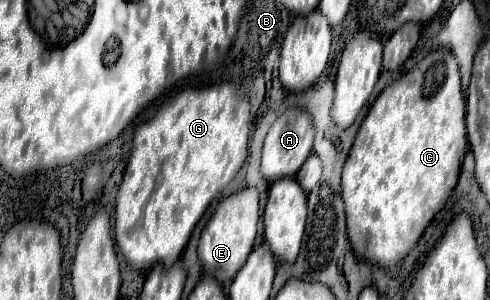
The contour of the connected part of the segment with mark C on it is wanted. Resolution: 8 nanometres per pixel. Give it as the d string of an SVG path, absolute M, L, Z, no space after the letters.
M437 49L433 53L429 53L421 63L417 63L407 75L403 75L399 81L395 81L393 85L389 85L387 89L381 91L381 95L377 97L377 101L373 103L373 107L369 109L365 121L359 127L359 133L355 137L355 143L351 147L351 153L345 161L343 167L343 203L345 203L345 219L347 219L347 237L349 243L353 247L353 253L359 259L367 259L375 265L383 265L391 275L395 275L403 263L403 259L409 255L409 251L417 245L419 237L423 235L423 231L429 227L429 223L433 221L433 217L445 207L445 203L449 201L457 179L459 179L459 171L461 171L461 161L465 157L467 151L467 129L465 129L465 97L463 97L463 89L461 89L461 77L459 77L459 67L457 61L453 57L451 51L445 49Z

